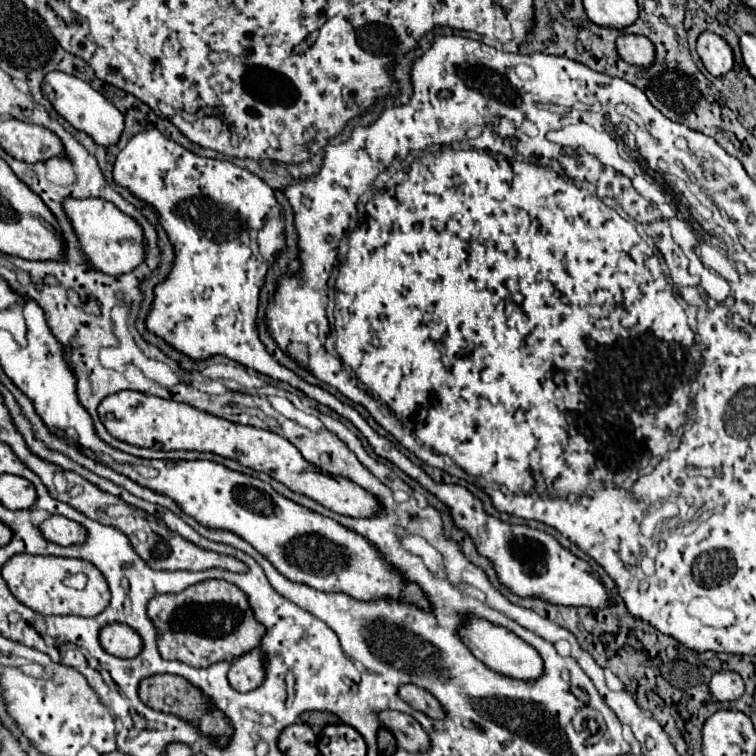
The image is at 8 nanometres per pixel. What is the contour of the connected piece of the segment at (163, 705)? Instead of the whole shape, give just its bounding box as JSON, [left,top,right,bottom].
[140,675,232,747]

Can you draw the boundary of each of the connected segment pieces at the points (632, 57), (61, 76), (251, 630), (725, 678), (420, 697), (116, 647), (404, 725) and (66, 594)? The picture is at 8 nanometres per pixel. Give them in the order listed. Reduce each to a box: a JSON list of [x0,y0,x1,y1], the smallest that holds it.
[[616,35,656,67],[42,71,124,147],[148,581,266,667],[710,671,744,701],[398,683,446,719],[100,623,142,657],[380,711,430,753],[2,555,110,617]]

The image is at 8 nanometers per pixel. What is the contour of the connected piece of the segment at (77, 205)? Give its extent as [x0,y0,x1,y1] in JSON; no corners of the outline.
[64,199,146,275]

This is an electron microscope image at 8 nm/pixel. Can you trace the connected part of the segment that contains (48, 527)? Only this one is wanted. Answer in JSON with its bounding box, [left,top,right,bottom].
[40,515,88,545]

